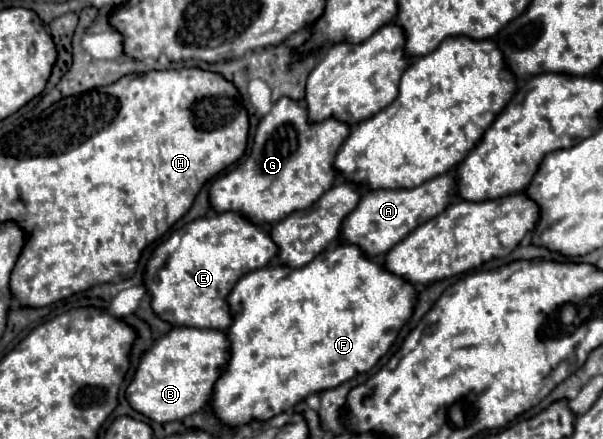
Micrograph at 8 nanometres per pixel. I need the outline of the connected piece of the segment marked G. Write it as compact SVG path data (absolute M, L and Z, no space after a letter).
M287 96L277 100L273 104L273 112L263 116L263 120L257 126L251 156L213 182L211 192L209 192L211 206L217 212L239 212L241 216L249 218L251 222L255 222L259 226L275 224L295 210L309 208L335 184L339 174L333 168L333 160L335 160L335 154L339 152L341 144L349 136L349 132L351 132L349 124L335 120L335 118L327 118L323 122L309 122L307 106L297 100L289 100Z

